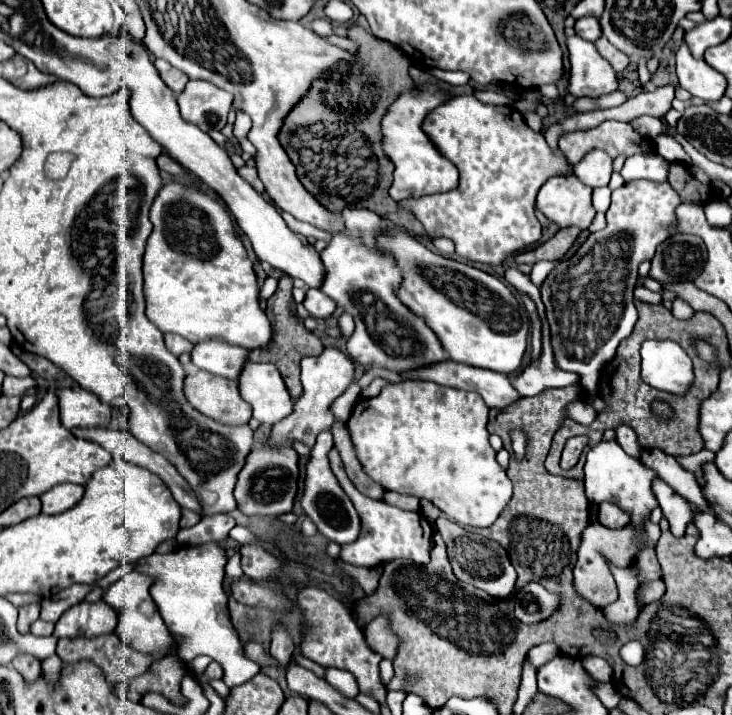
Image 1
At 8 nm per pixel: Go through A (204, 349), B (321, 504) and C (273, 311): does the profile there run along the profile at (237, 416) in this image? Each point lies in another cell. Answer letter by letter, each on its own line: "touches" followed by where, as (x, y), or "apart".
A: touches (214, 374)
B: apart
C: apart

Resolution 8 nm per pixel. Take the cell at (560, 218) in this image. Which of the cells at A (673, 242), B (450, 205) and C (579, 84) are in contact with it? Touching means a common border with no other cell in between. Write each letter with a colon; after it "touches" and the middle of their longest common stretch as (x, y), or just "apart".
A: apart
B: touches (547, 181)
C: apart

